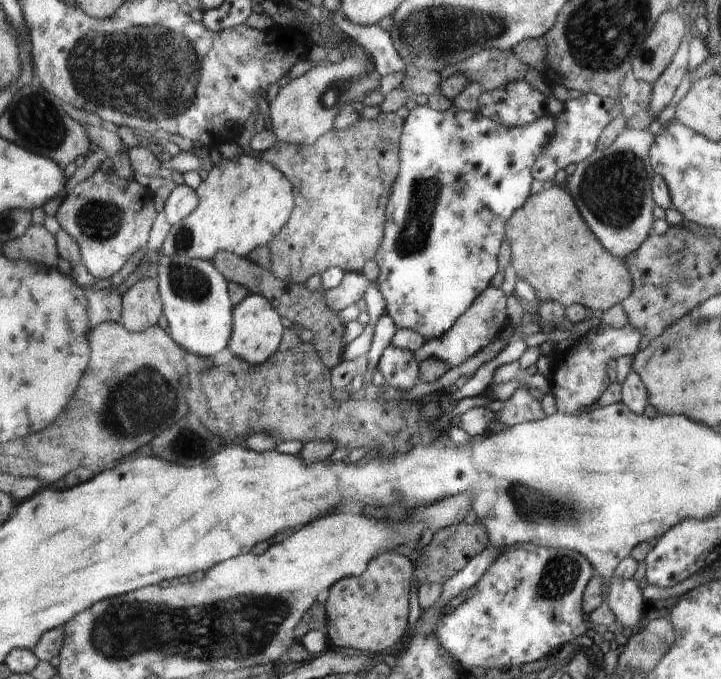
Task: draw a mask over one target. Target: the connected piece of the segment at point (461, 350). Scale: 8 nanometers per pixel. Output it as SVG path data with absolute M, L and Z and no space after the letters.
M487 288L467 308L467 311L460 315L458 322L454 324L450 331L442 336L426 340L420 349L413 352L415 359L418 362L422 362L426 359L439 358L450 369L460 366L462 362L466 362L468 358L480 352L480 350L496 339L498 334L509 324L508 316L506 315L506 298L507 295L502 292L501 288Z

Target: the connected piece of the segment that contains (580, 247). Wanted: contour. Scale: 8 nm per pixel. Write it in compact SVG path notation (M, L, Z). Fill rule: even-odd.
M561 184L531 194L524 206L507 220L506 236L511 246L511 265L517 276L534 288L540 300L554 300L564 308L579 304L593 311L607 311L616 302L630 297L634 290L634 281L630 280L625 262L602 248L578 214L570 191ZM560 232L564 250L568 252L560 252Z

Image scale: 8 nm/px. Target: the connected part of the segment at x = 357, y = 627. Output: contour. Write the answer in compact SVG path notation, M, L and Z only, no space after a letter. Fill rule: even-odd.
M382 550L376 558L372 558L364 571L364 578L344 578L340 584L332 587L332 600L328 599L328 632L327 638L331 644L354 648L354 650L368 650L380 654L382 650L392 648L408 630L408 596L410 596L410 582L412 582L414 566L410 558L396 554L396 551ZM376 582L384 582L386 588L378 590Z

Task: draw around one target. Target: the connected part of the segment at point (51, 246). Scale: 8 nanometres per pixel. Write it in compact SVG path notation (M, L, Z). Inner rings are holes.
M35 223L26 234L4 244L4 252L14 260L32 260L48 267L58 267L61 259L57 235L45 225Z

